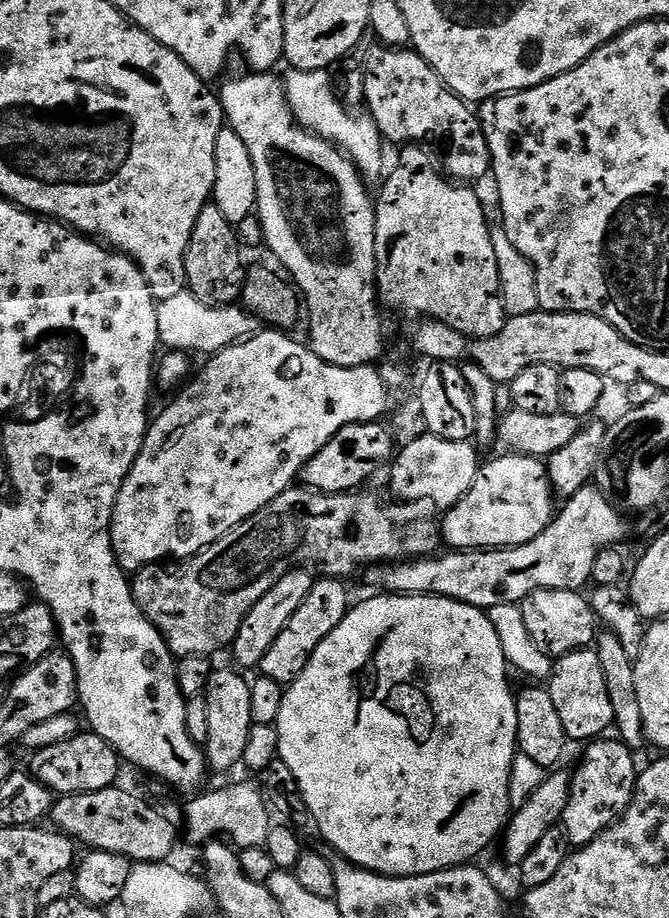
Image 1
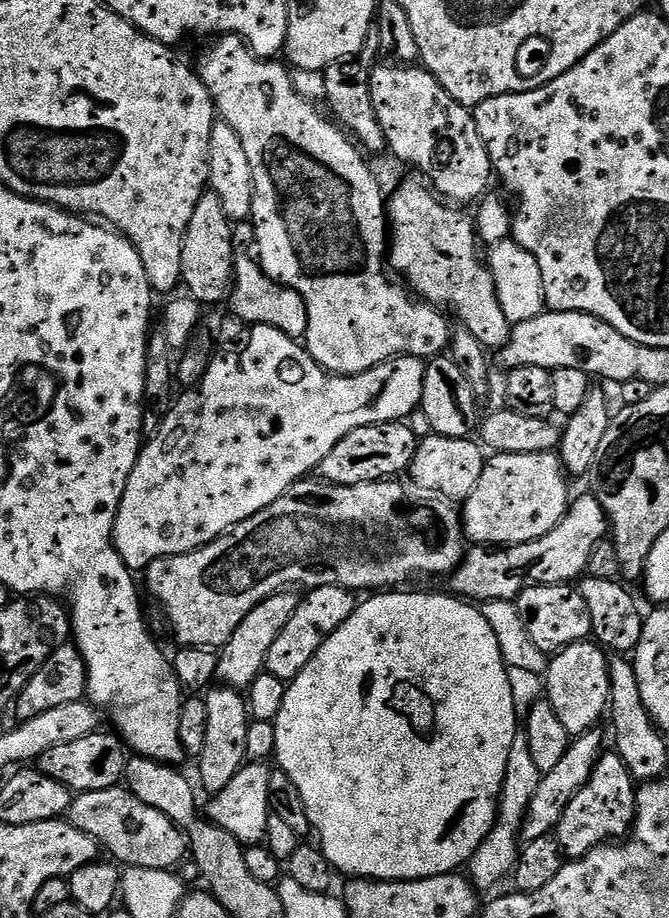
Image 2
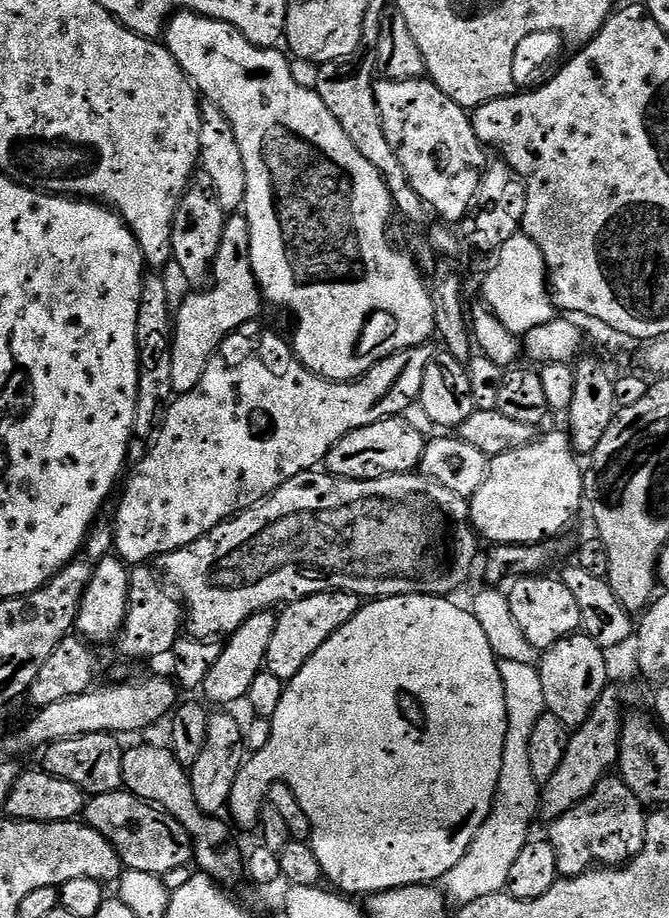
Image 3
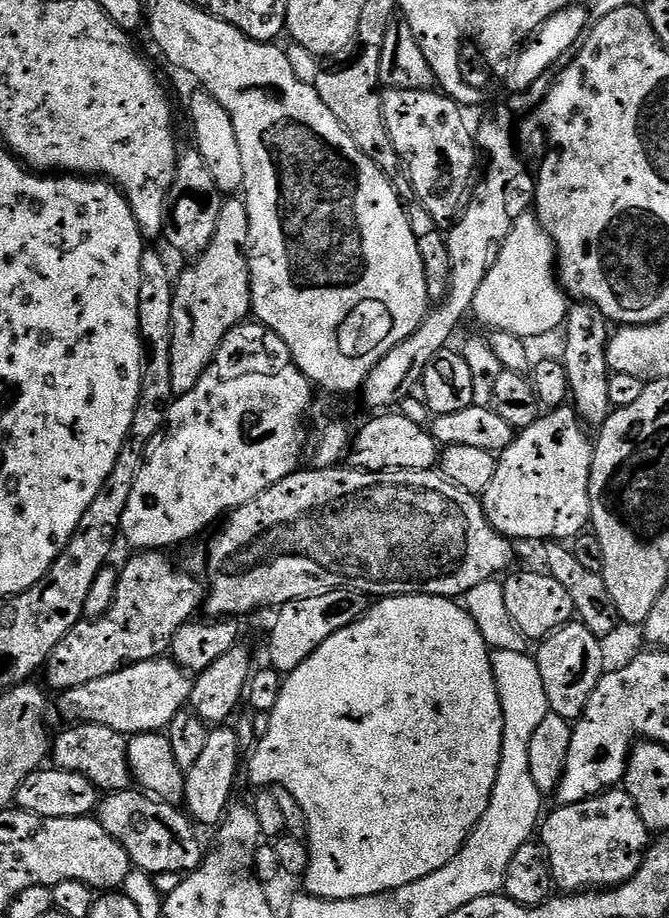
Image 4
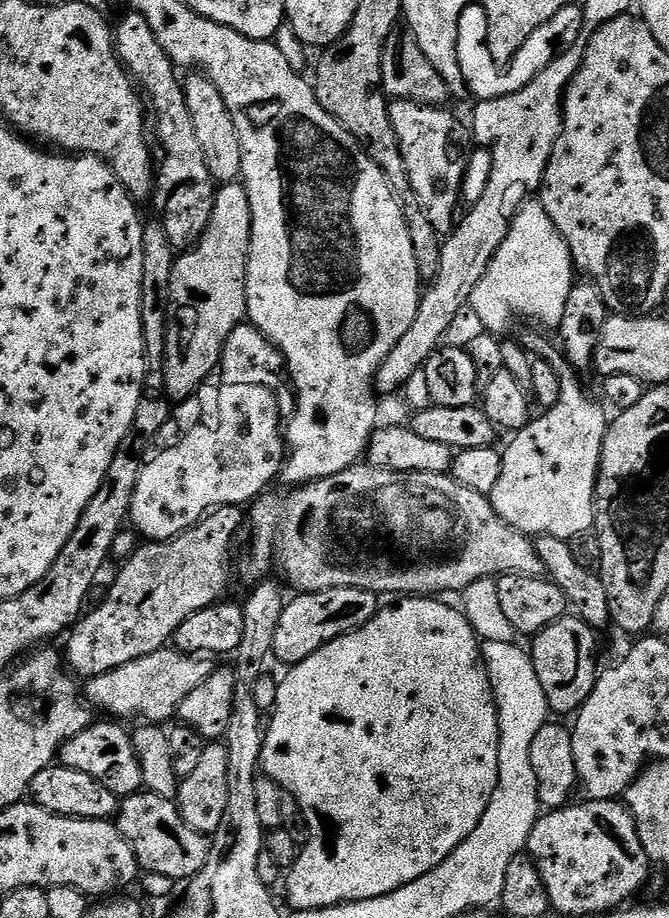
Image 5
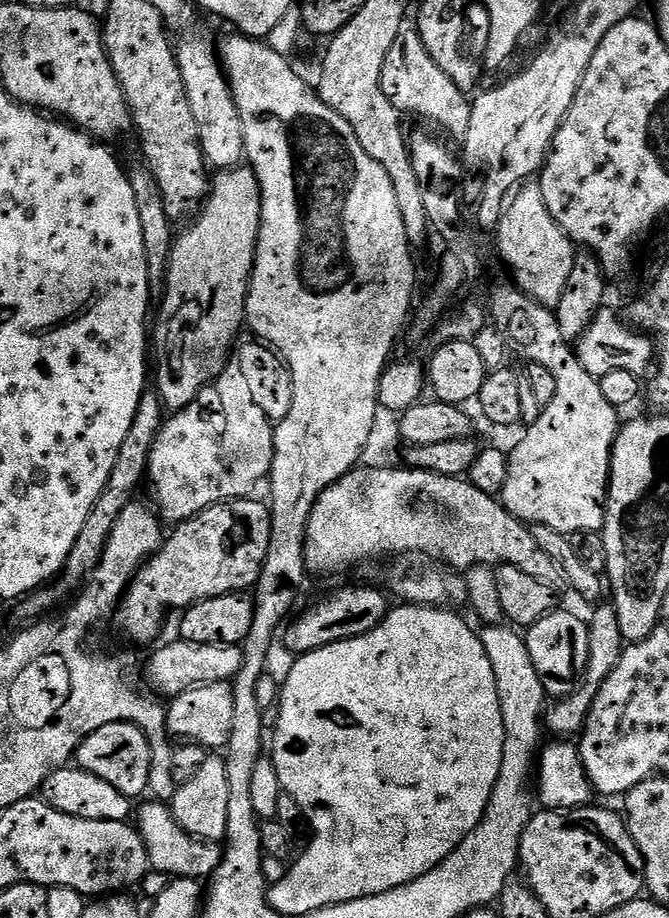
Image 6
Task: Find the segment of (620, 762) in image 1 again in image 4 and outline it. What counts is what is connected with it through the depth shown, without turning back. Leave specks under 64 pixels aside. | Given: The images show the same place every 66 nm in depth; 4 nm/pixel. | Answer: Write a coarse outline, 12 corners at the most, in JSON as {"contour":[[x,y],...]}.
{"contour":[[628,792],[561,804],[539,825],[561,893],[638,874],[650,833]]}

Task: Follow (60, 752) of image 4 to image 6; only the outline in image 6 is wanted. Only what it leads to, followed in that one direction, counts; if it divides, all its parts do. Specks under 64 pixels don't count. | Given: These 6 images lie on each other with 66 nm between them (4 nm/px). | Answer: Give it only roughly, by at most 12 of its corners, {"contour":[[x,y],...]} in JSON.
{"contour":[[126,720],[94,730],[75,767],[130,798],[148,792],[152,747]]}

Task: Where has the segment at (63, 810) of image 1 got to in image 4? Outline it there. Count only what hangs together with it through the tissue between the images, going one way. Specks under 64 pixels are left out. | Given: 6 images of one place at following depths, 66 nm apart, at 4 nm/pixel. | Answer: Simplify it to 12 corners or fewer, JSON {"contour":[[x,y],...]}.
{"contour":[[143,791],[107,793],[102,830],[153,877],[204,861],[197,825]]}

